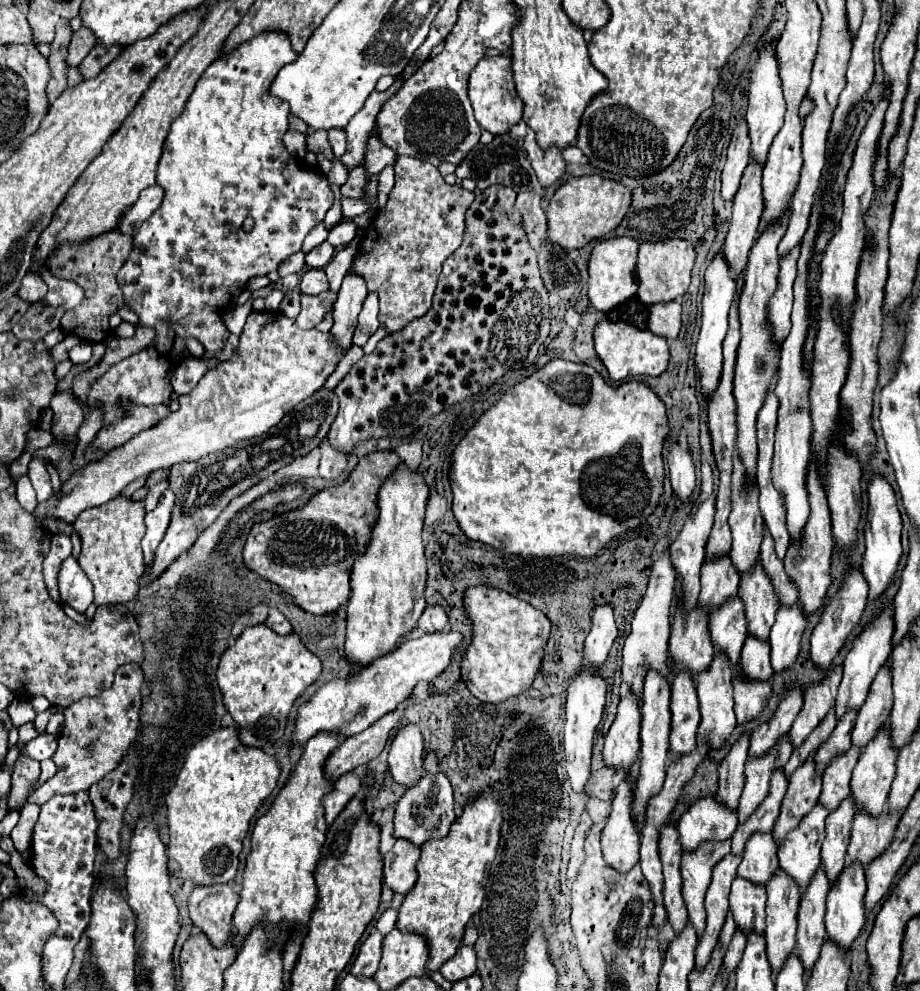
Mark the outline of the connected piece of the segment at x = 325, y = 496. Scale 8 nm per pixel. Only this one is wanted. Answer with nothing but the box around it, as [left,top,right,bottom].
[242,452,400,614]

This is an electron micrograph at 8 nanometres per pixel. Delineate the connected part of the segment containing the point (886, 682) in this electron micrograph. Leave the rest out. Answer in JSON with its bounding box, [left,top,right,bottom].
[852,664,892,748]

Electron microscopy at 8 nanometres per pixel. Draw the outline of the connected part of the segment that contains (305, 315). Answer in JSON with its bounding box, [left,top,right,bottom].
[296,290,336,330]

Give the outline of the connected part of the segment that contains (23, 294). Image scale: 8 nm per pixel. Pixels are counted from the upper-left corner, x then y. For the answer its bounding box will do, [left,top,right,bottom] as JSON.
[16,272,46,302]

